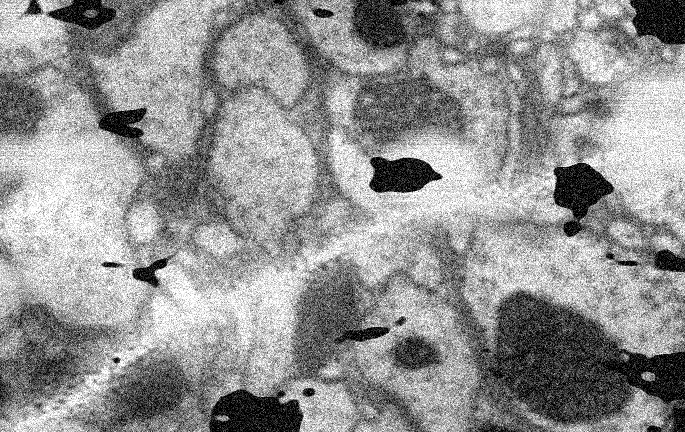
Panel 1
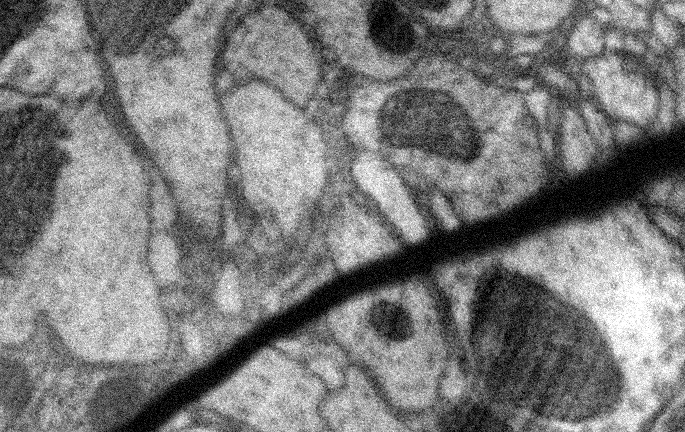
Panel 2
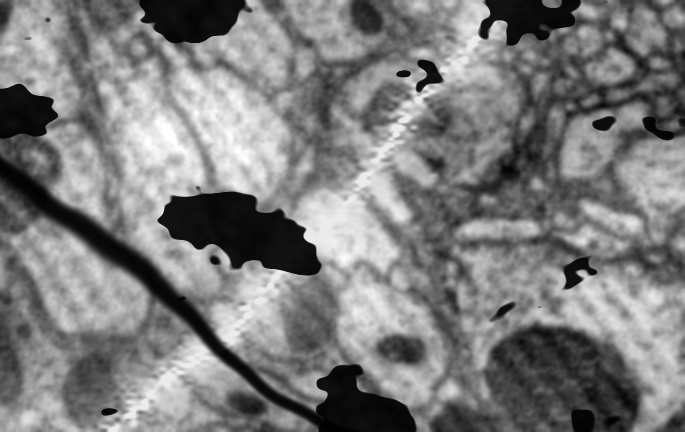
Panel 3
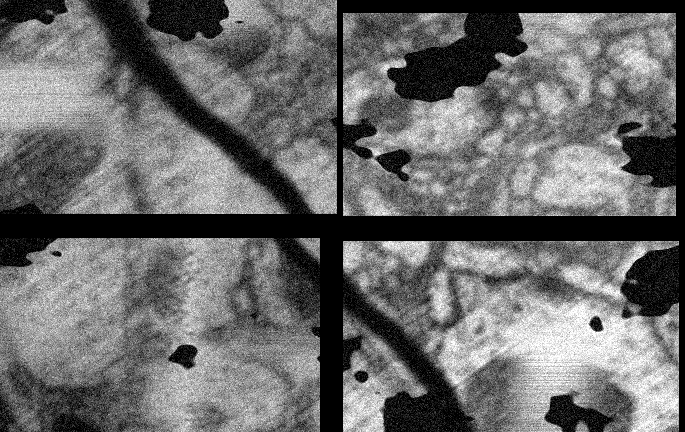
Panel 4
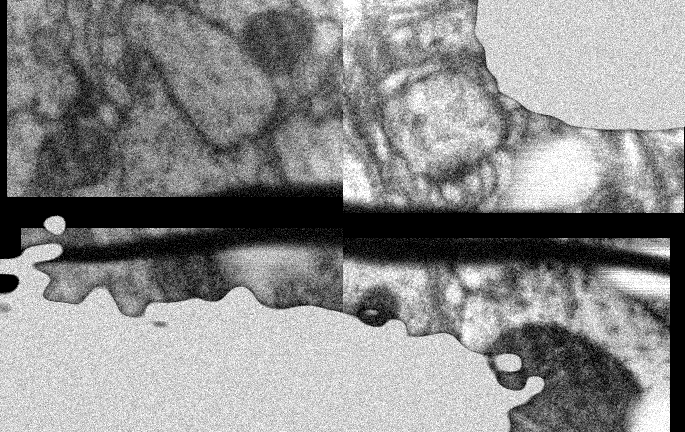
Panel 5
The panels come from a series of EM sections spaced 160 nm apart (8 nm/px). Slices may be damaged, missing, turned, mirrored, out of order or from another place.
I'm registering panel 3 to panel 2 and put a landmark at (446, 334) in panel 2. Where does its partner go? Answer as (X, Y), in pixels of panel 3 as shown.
(458, 366)

